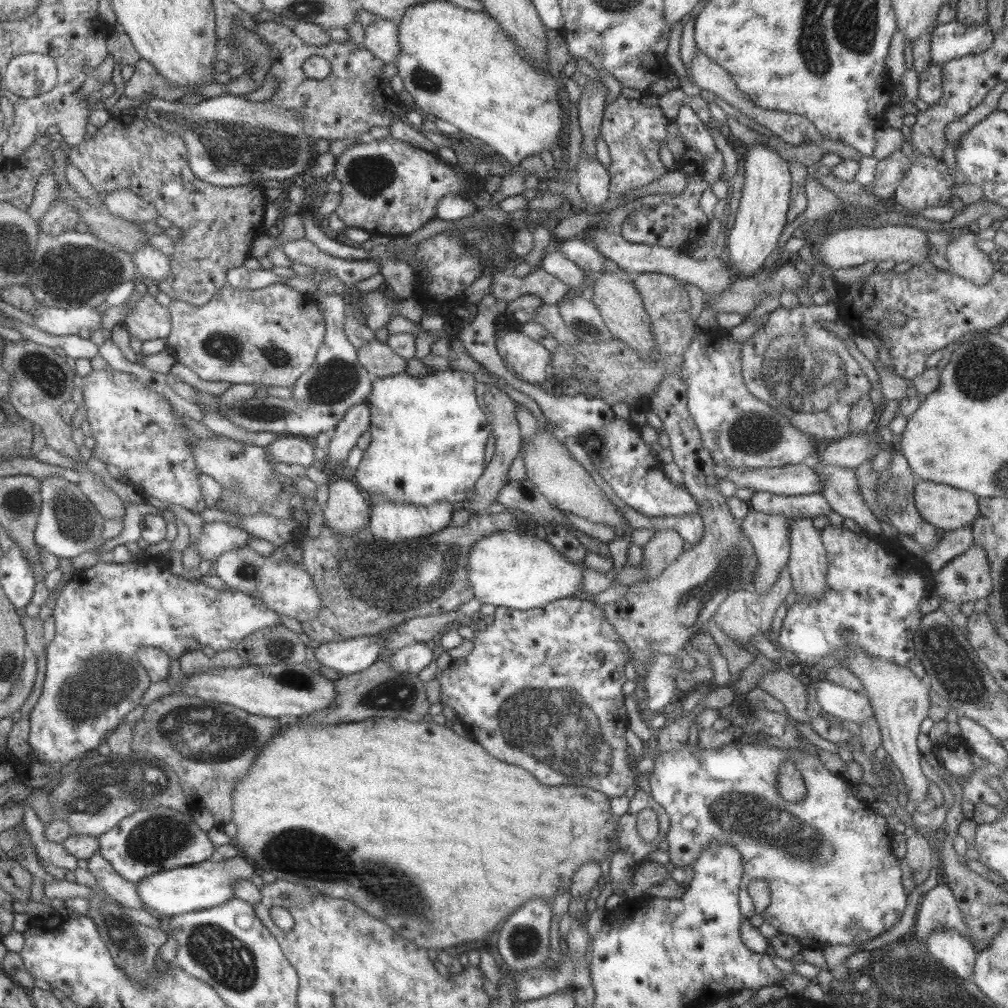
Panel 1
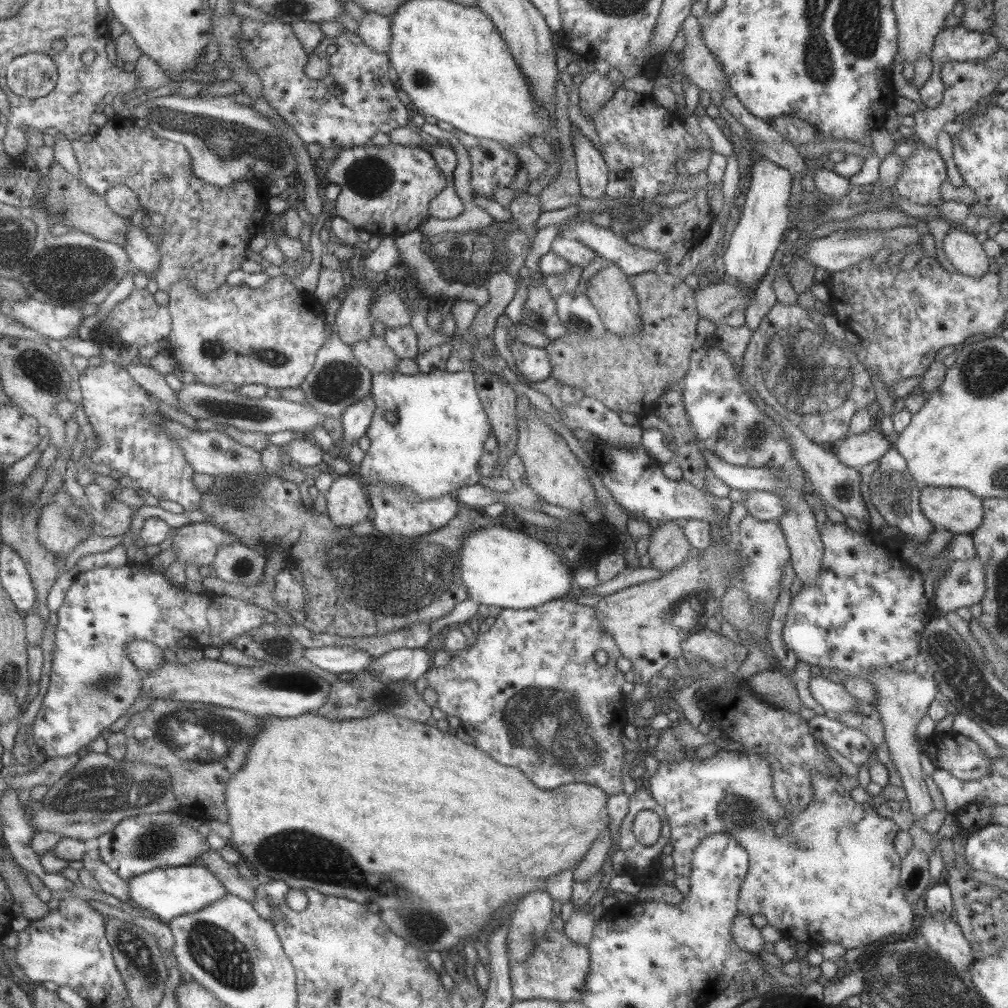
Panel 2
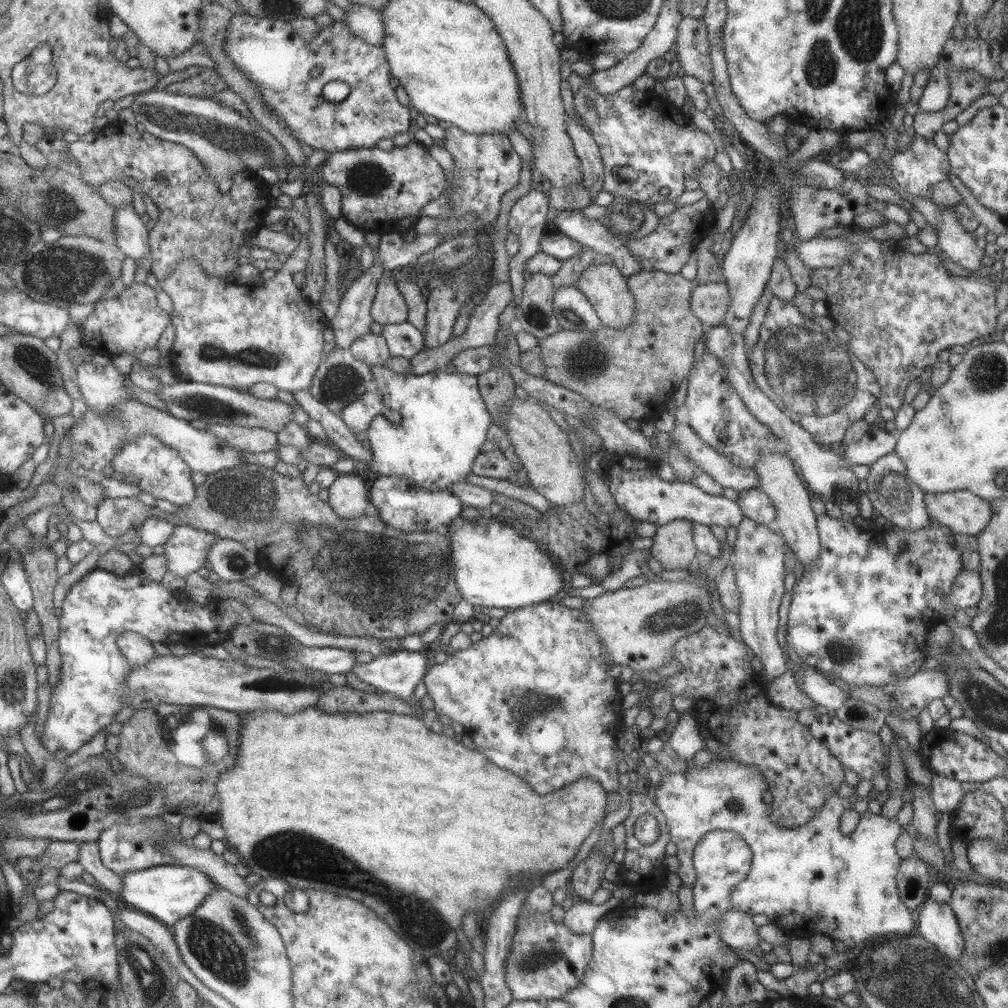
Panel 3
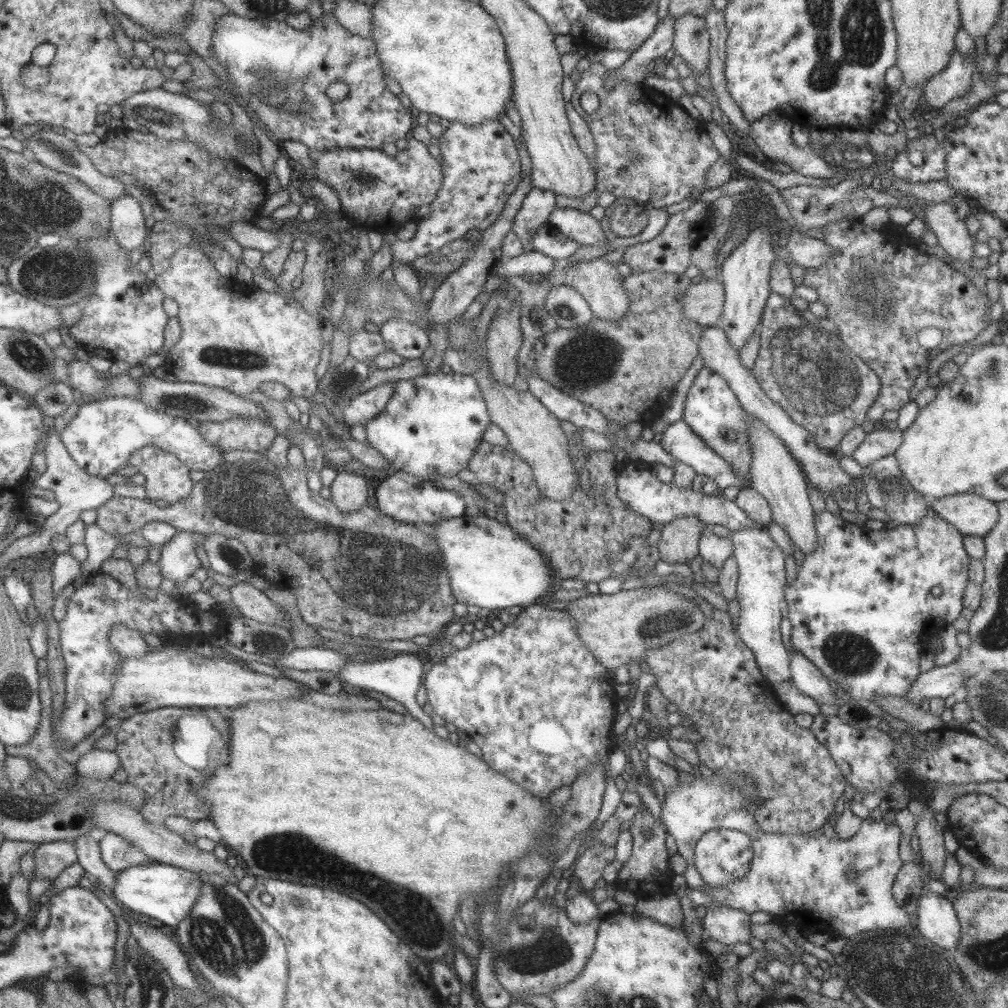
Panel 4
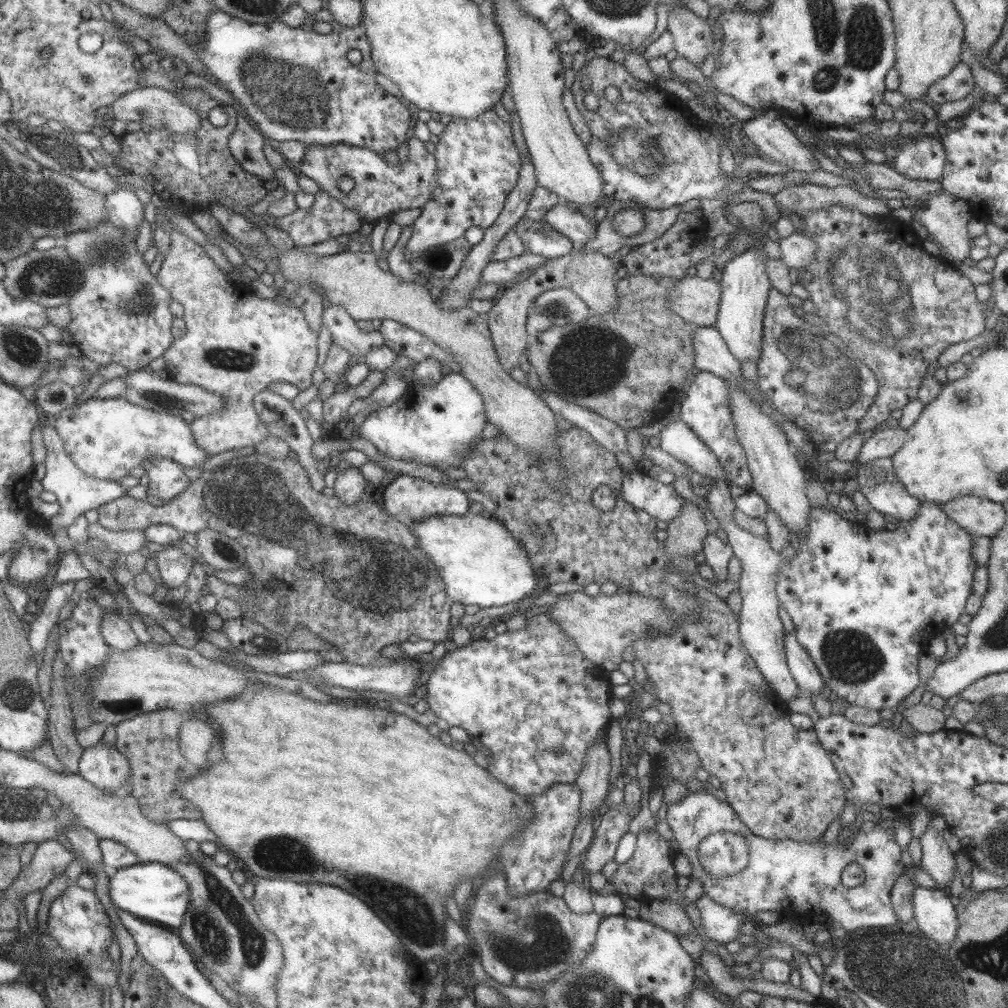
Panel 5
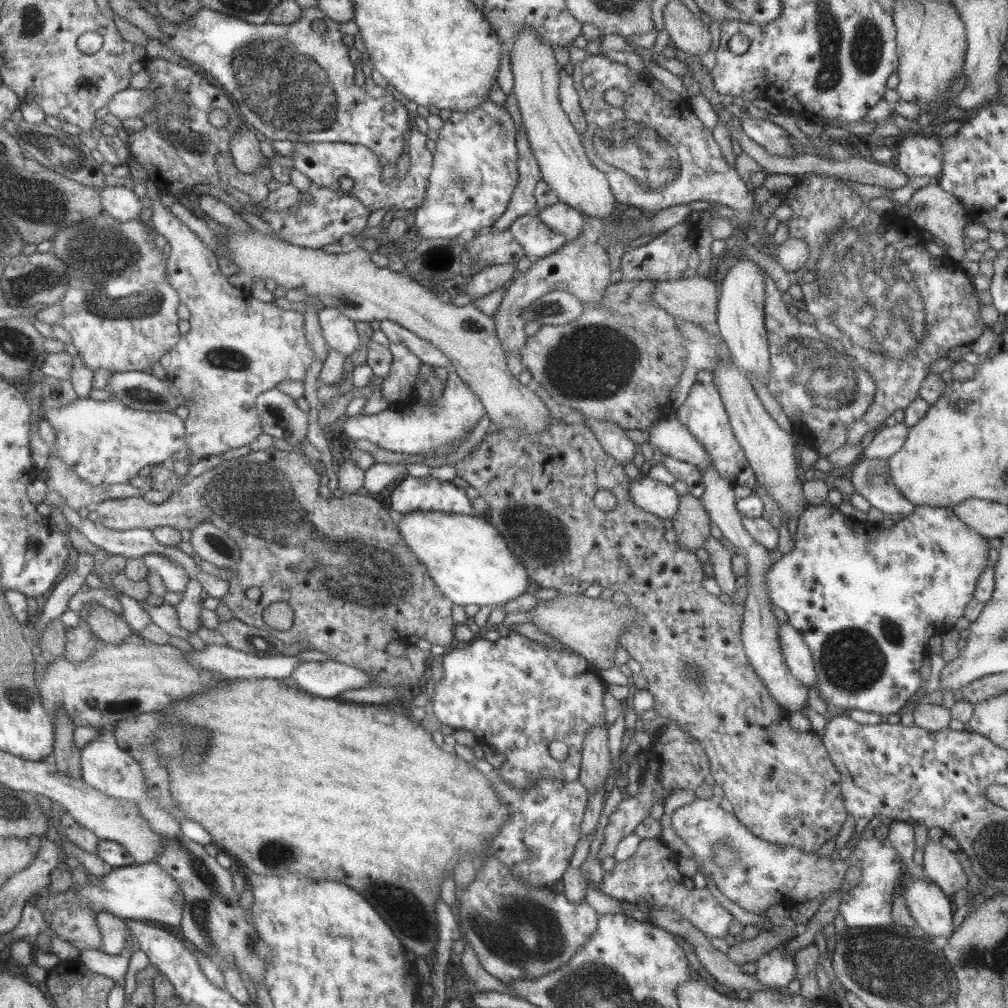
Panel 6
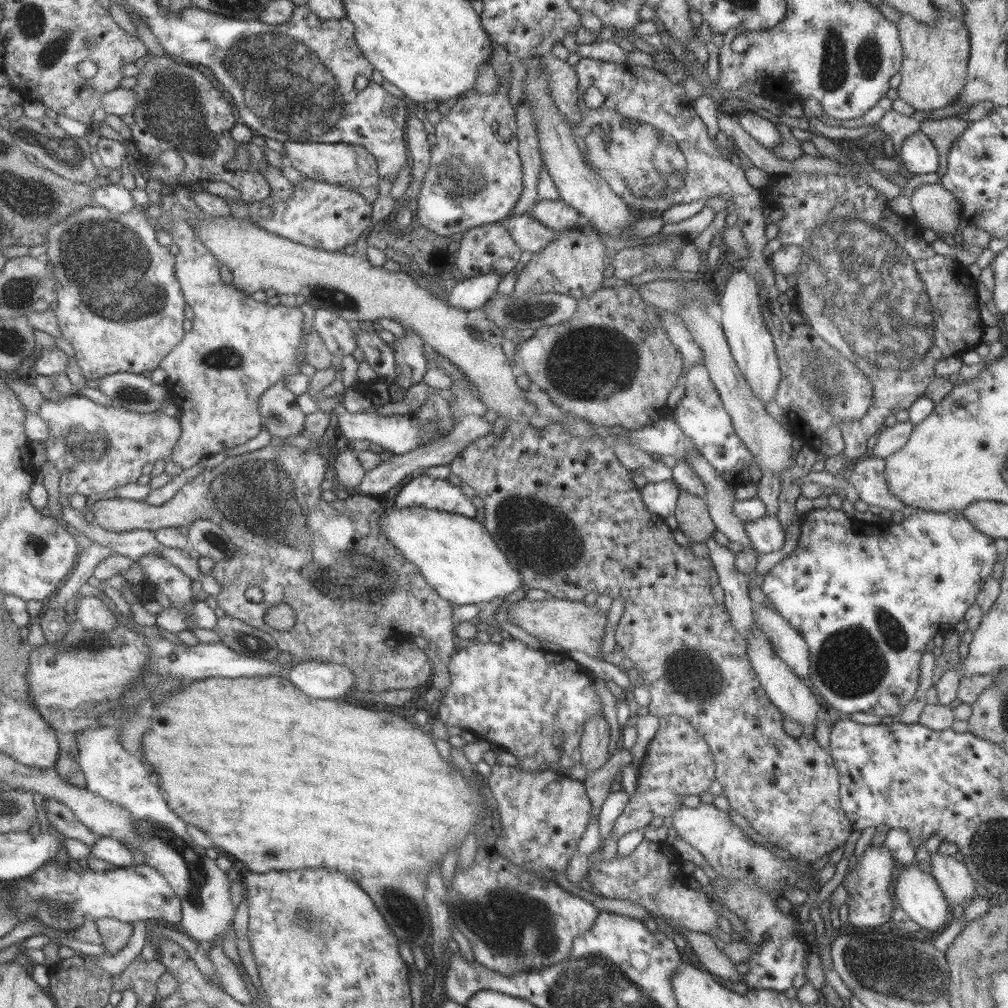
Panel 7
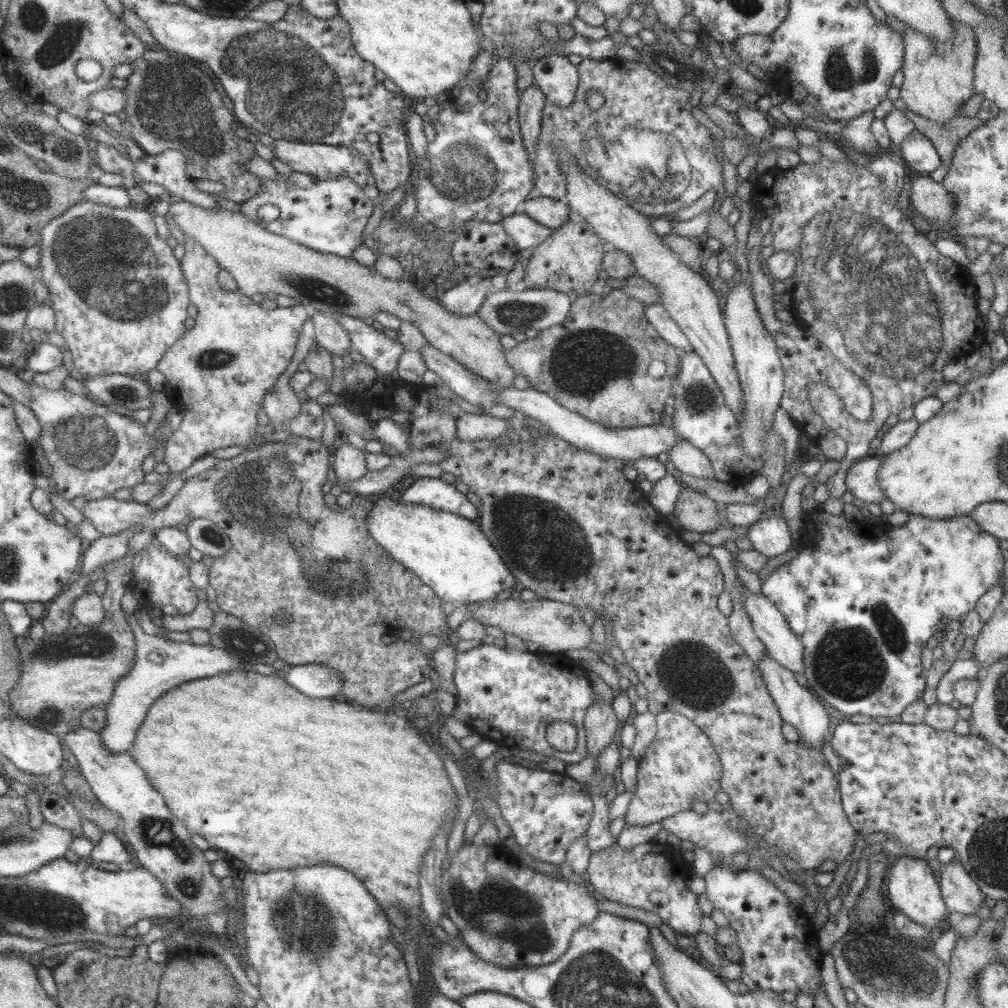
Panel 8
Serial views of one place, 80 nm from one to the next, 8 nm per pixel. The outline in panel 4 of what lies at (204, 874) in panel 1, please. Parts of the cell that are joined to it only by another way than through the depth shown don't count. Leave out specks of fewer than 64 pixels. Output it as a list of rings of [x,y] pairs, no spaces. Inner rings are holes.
[[[153,861],[147,865],[121,870],[115,874],[115,878],[110,893],[123,907],[159,925],[167,926],[177,926],[181,921],[187,920],[189,911],[201,892],[202,883],[195,872]]]

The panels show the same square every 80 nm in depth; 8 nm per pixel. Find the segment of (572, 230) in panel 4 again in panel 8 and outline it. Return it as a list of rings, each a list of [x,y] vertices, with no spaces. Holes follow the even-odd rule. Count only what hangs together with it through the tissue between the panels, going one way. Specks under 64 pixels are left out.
[[[531,195],[519,207],[519,212],[552,230],[559,228],[570,217],[570,211],[564,197],[554,199]]]

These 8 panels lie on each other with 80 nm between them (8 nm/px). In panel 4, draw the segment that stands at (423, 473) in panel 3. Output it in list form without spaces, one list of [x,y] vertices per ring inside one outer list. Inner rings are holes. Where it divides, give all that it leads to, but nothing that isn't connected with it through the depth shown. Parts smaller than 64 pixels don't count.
[[[439,370],[393,382],[392,385],[393,394],[384,409],[364,424],[368,446],[381,454],[395,471],[403,471],[425,481],[429,481],[432,476],[456,476],[457,472],[468,468],[468,458],[476,452],[485,427],[490,423],[475,377],[444,374]]]

